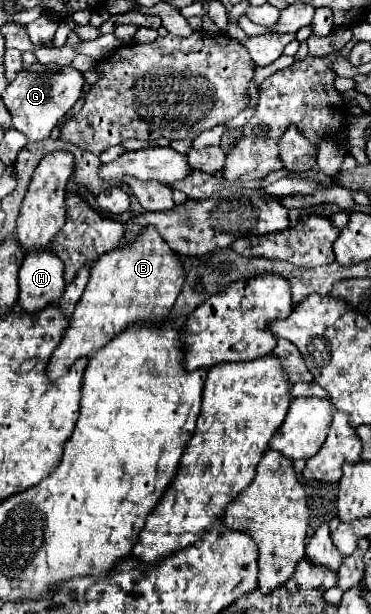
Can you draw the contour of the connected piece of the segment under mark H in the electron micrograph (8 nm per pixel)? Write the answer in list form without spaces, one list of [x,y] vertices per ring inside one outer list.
[[[35,251],[35,255],[25,255],[25,261],[19,269],[19,303],[23,311],[35,313],[49,303],[55,303],[65,289],[63,279],[63,261],[53,251]]]

